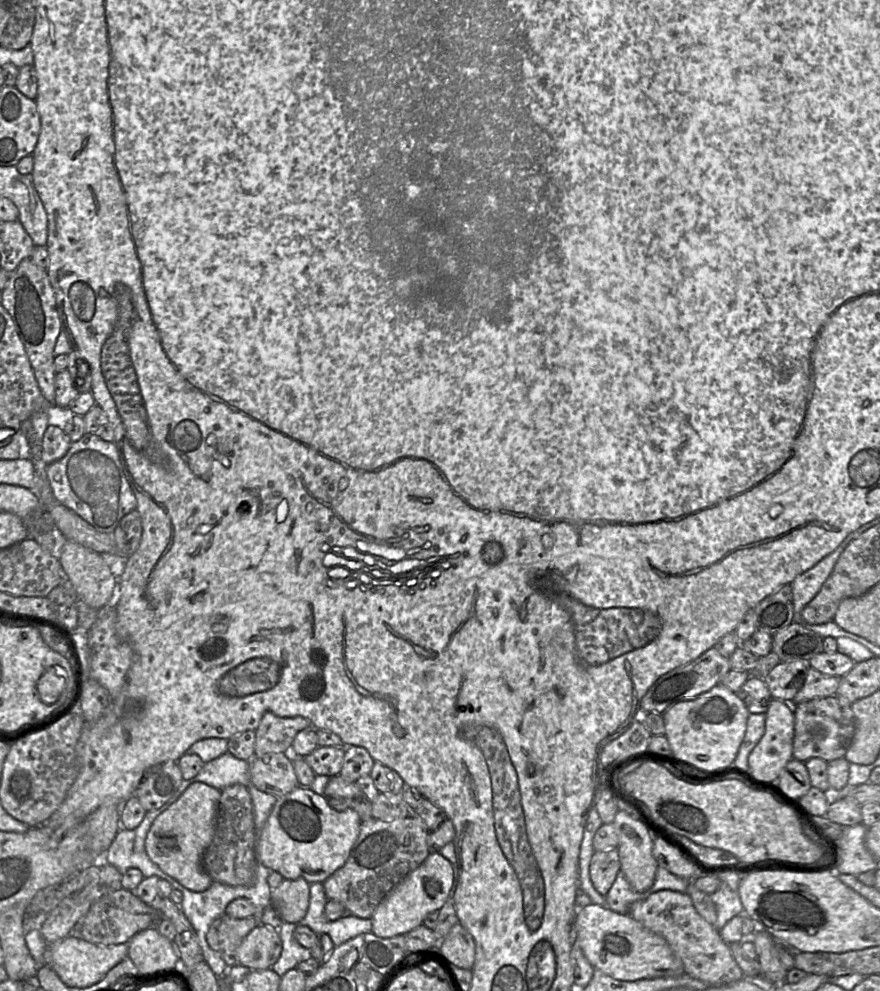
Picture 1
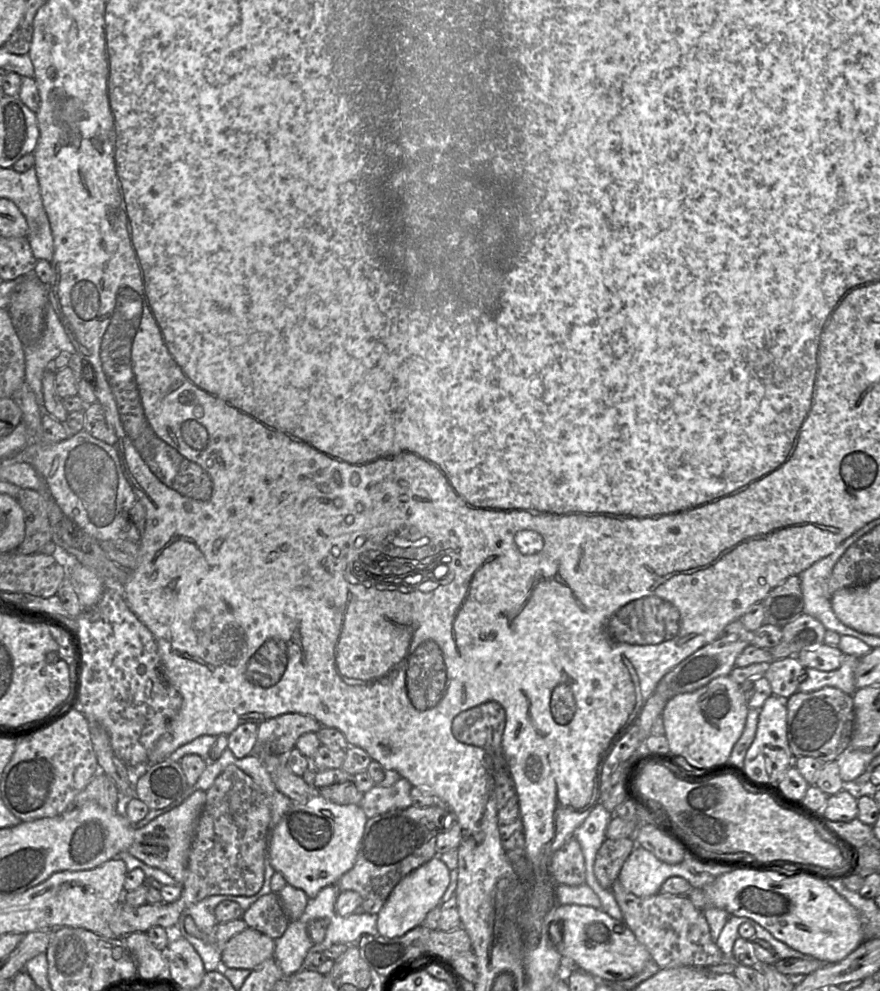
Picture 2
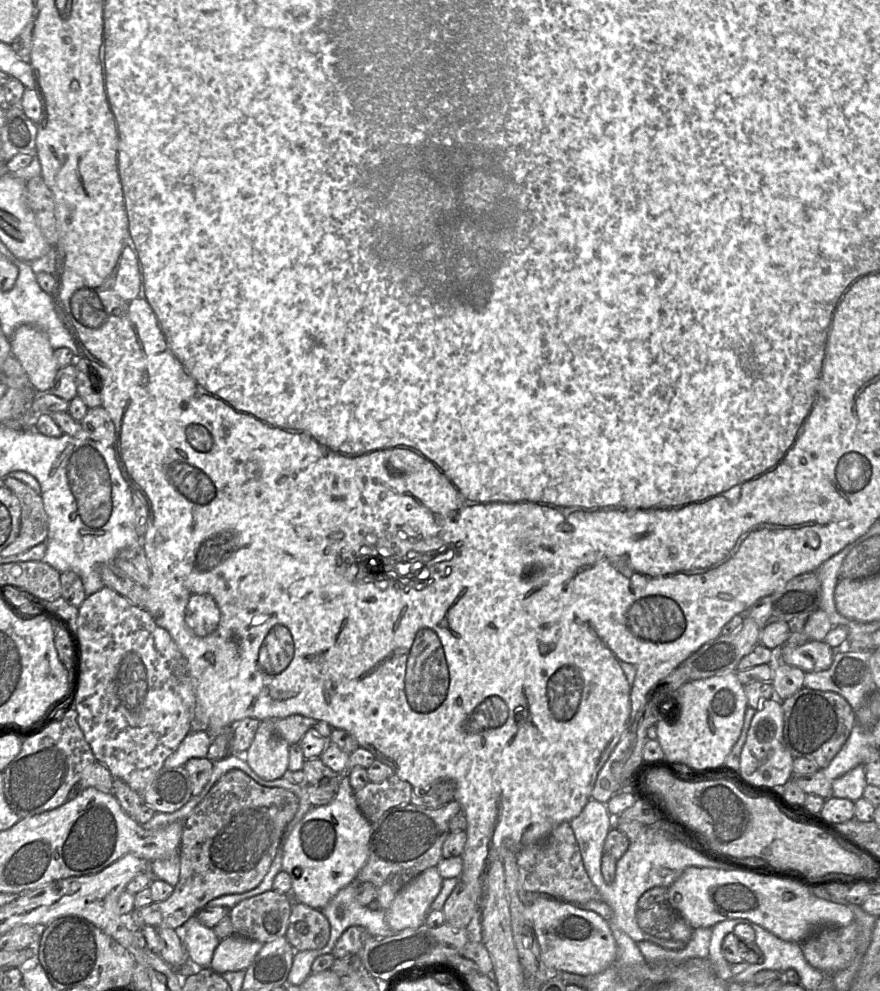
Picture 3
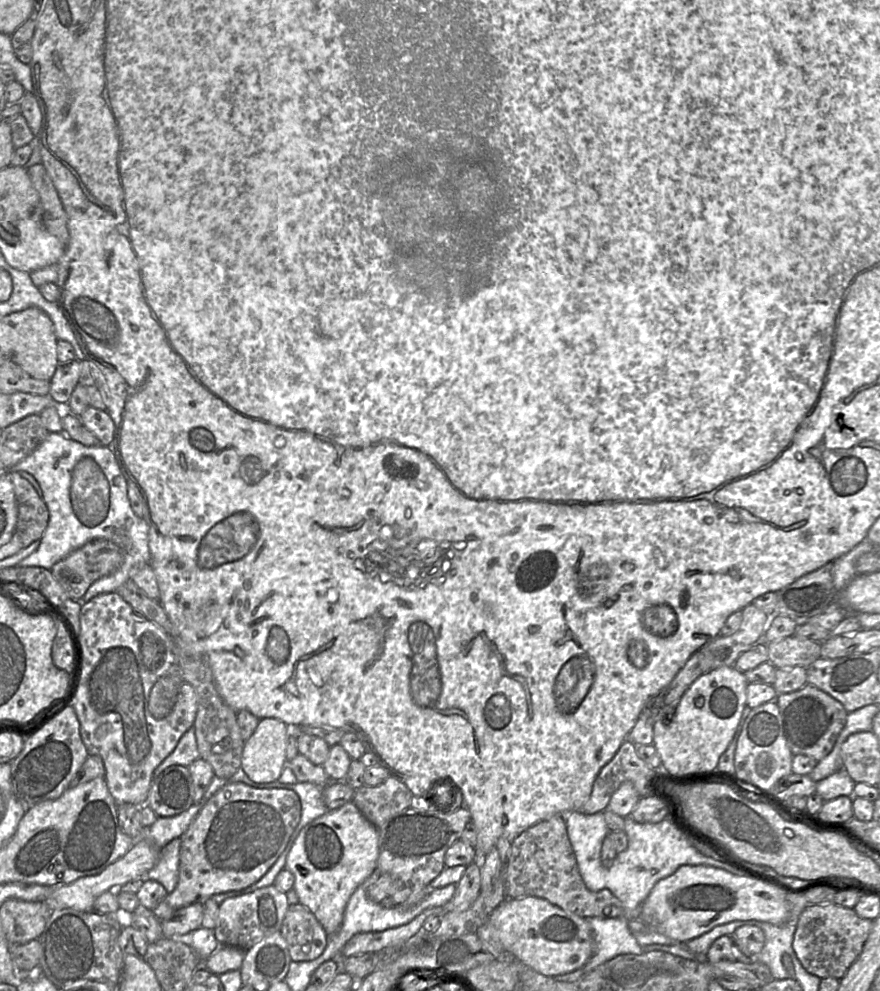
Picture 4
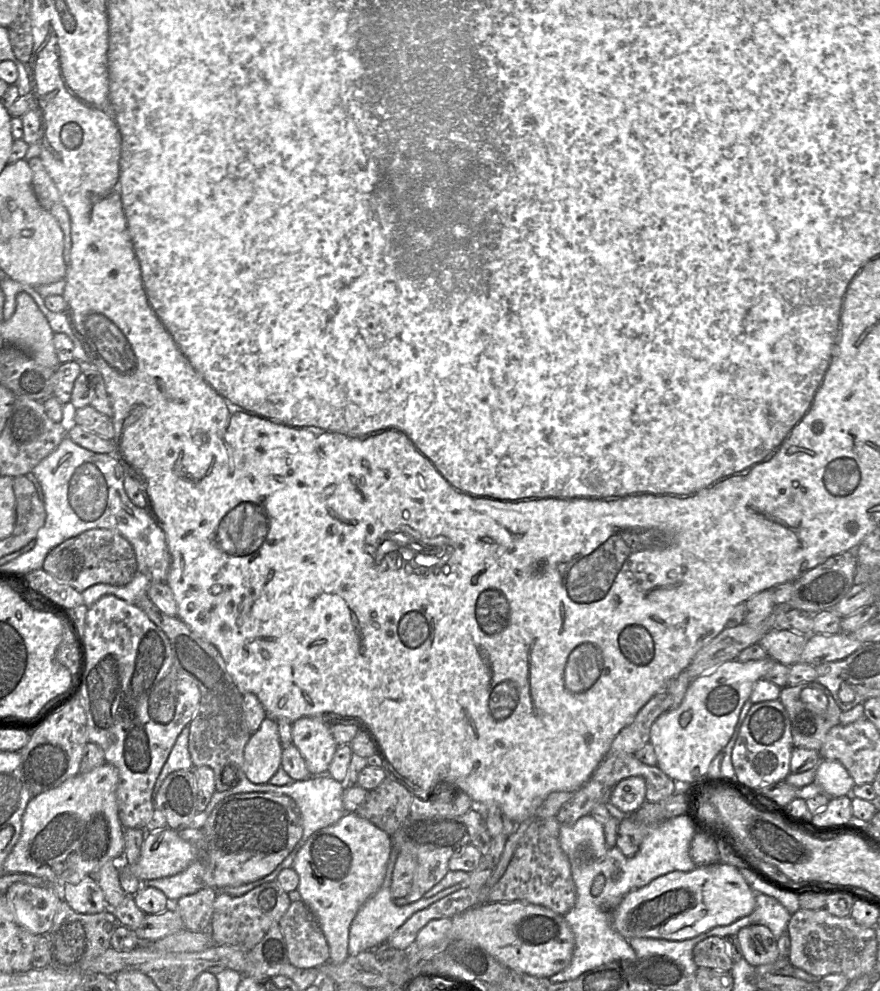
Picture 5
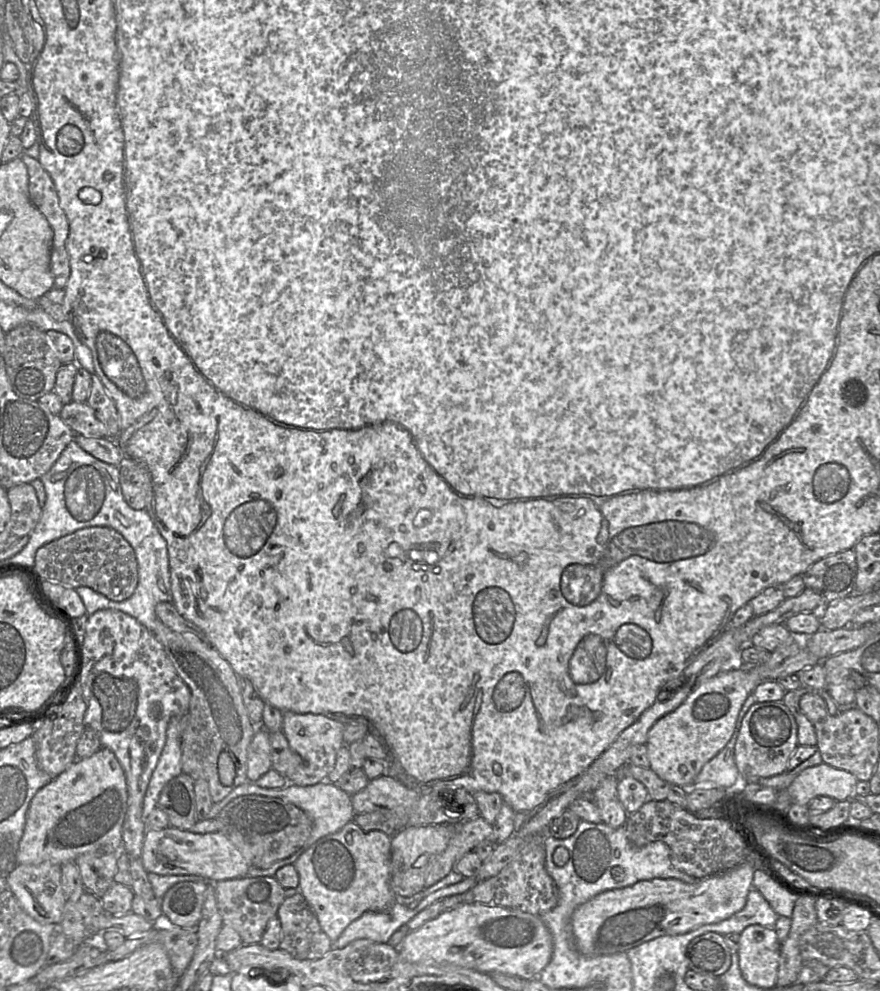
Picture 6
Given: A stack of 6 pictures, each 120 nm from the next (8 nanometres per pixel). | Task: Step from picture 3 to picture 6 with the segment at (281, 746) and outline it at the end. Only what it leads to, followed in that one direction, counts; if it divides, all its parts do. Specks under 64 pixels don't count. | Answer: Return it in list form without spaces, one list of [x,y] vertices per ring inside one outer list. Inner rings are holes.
[[[257,726],[247,754],[247,777],[255,782],[272,769],[270,732]]]

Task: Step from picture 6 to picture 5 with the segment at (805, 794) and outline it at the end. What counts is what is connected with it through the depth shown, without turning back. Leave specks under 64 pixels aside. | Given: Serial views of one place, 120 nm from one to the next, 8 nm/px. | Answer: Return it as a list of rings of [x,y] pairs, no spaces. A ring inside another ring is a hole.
[[[822,759],[815,768],[813,783],[819,785],[830,798],[850,795],[854,780],[838,761]]]

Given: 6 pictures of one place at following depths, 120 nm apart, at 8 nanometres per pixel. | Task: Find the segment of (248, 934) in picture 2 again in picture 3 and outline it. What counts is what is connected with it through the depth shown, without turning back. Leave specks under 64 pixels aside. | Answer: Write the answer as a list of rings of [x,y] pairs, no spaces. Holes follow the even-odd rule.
[[[236,934],[223,938],[216,947],[210,968],[219,974],[246,970],[264,943]]]

